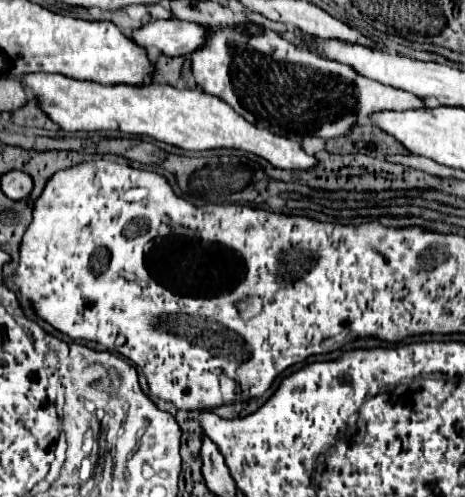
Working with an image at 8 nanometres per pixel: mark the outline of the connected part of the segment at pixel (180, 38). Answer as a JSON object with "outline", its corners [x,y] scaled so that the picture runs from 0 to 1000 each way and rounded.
{"outline":[[[385,38],[320,42],[282,66],[282,82],[308,99],[338,99],[359,115],[385,115],[406,111],[428,91],[437,91],[441,58]]]}

